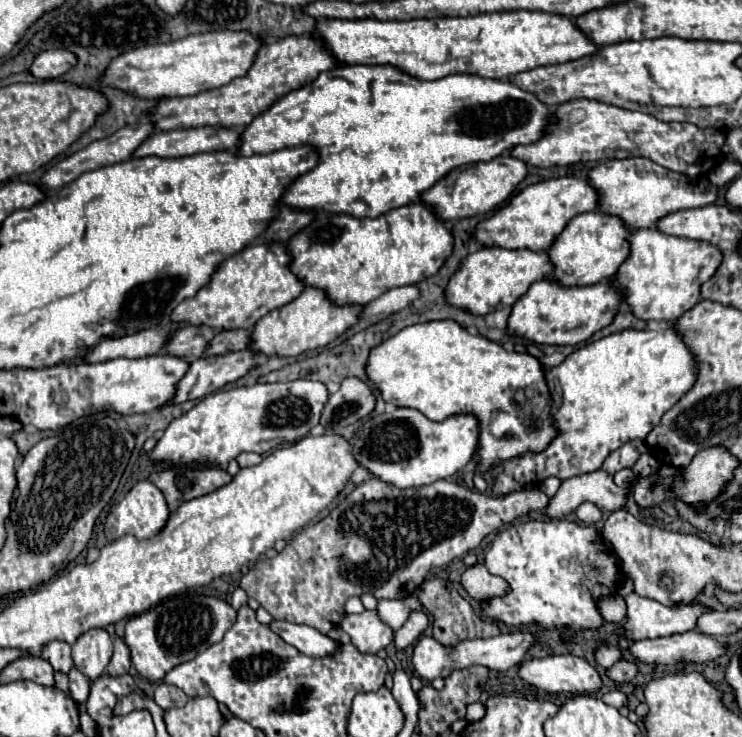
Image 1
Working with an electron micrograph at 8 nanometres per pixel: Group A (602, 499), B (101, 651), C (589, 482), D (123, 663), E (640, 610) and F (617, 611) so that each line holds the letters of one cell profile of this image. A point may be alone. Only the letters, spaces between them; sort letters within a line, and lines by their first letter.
A C
B
D
E
F

